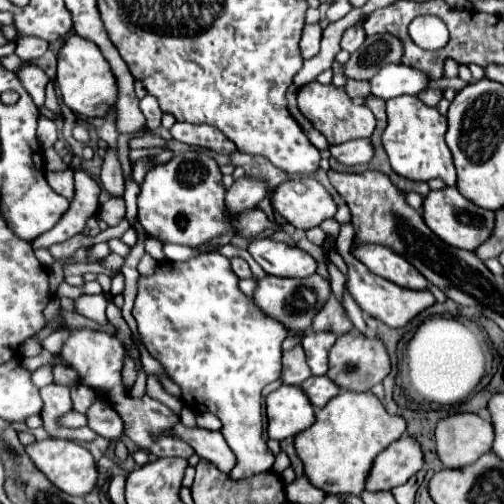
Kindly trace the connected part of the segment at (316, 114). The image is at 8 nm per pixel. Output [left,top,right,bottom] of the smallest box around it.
[298,81,376,145]

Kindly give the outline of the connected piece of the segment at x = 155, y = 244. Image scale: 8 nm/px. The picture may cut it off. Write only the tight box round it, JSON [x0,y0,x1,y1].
[144,236,165,261]

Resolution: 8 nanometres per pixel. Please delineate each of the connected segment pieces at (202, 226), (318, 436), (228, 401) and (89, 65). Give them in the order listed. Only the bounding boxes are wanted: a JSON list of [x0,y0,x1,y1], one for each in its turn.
[[138,151,272,247],[294,391,406,495],[134,253,286,479],[58,33,116,117]]

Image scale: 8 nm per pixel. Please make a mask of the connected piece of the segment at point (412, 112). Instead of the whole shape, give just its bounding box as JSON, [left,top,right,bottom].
[382,95,456,186]

